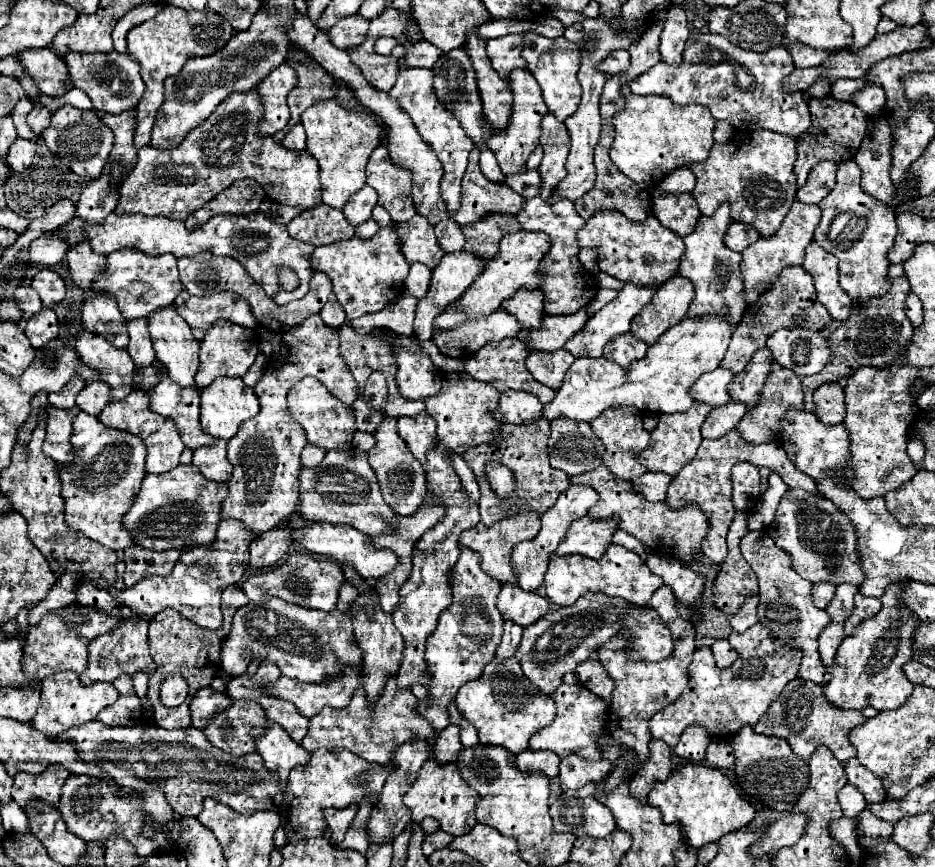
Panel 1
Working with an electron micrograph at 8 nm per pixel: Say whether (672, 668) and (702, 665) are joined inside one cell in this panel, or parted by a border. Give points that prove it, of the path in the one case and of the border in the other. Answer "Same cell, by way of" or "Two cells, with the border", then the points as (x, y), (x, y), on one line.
Two cells, with the border (651, 719), (657, 712), (660, 712), (665, 706), (677, 700), (683, 692), (686, 692), (689, 685), (688, 669), (691, 665), (693, 654), (698, 647)

